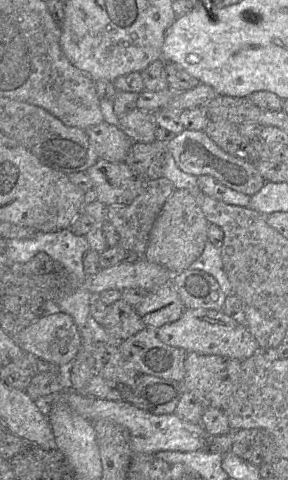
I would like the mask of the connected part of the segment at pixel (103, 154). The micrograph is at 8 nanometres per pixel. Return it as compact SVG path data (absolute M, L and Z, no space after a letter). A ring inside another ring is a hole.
M107 122L91 126L85 132L99 160L124 162L133 145L133 140L121 128Z

